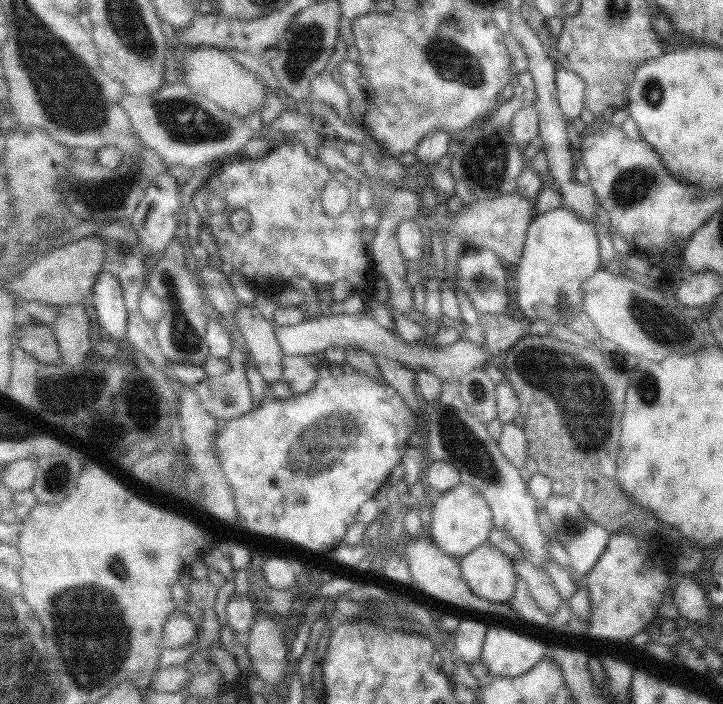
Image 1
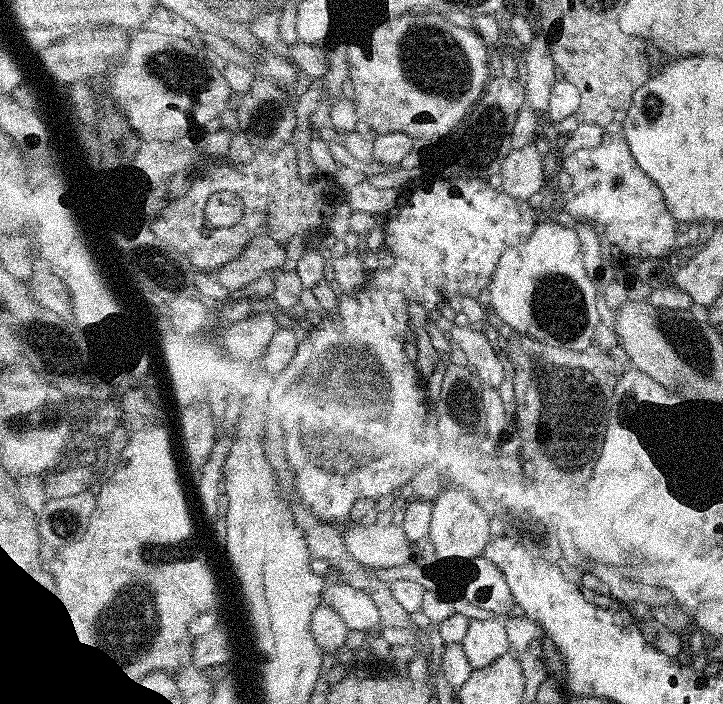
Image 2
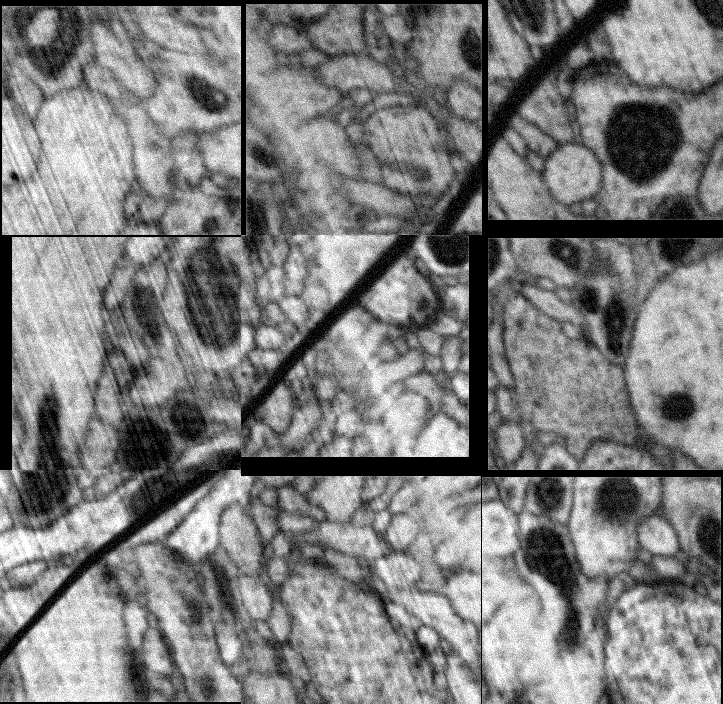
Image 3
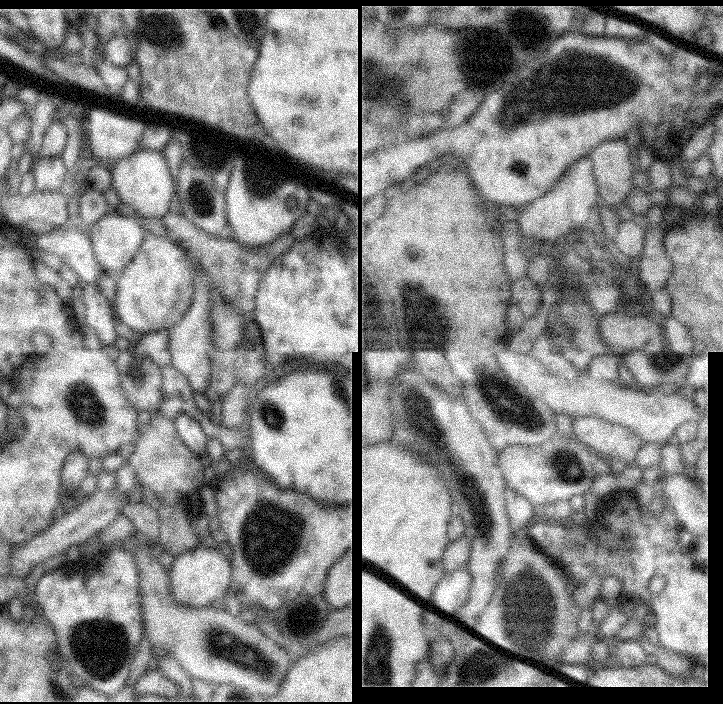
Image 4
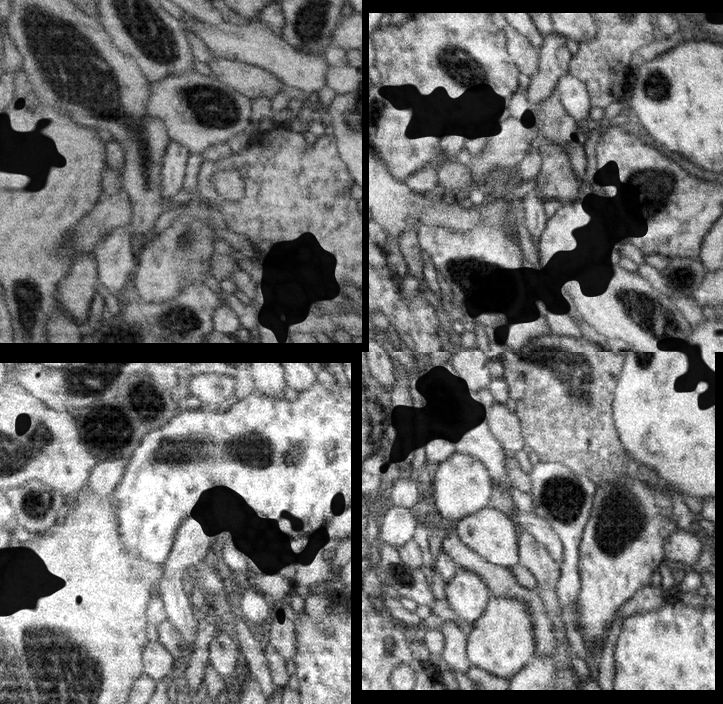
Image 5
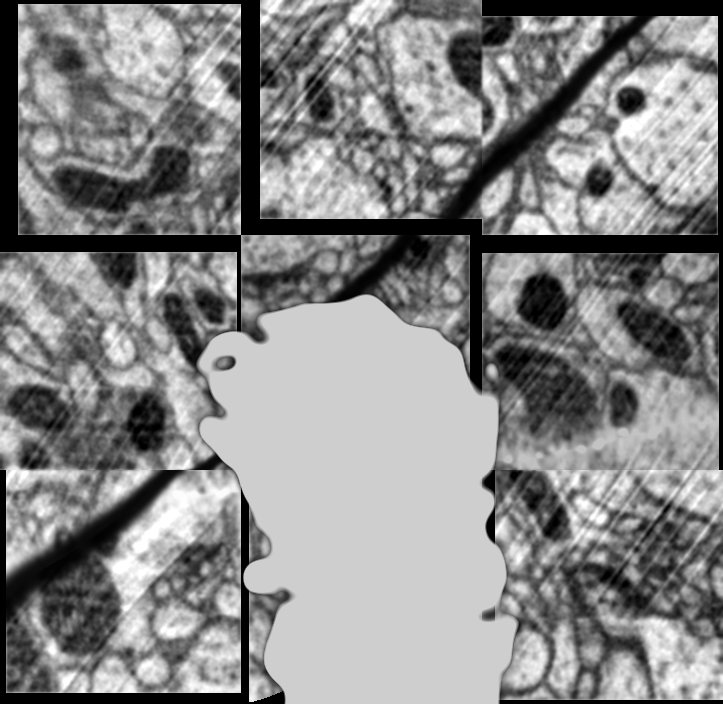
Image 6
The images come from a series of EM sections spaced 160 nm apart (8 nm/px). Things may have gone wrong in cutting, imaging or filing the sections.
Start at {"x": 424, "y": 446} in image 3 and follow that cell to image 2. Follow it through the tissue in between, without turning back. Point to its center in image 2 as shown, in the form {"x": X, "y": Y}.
{"x": 461, "y": 531}

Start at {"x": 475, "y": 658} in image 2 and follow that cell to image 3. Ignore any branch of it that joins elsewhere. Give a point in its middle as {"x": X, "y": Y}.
{"x": 476, "y": 599}

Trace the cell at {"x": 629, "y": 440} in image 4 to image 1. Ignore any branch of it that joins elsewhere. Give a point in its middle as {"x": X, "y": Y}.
{"x": 213, "y": 73}

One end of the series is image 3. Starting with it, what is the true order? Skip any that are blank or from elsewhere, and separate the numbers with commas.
3, 4, 5, 1, 6, 2

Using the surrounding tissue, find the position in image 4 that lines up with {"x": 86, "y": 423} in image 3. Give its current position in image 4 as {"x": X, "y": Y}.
{"x": 428, "y": 37}

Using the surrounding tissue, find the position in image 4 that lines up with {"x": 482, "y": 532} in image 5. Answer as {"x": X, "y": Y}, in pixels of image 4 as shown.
{"x": 132, "y": 185}

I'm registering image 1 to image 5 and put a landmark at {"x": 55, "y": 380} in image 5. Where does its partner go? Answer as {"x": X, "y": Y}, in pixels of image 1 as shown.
{"x": 59, "y": 386}

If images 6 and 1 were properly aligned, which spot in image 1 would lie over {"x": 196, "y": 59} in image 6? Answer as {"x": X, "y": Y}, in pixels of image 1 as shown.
{"x": 179, "y": 54}

